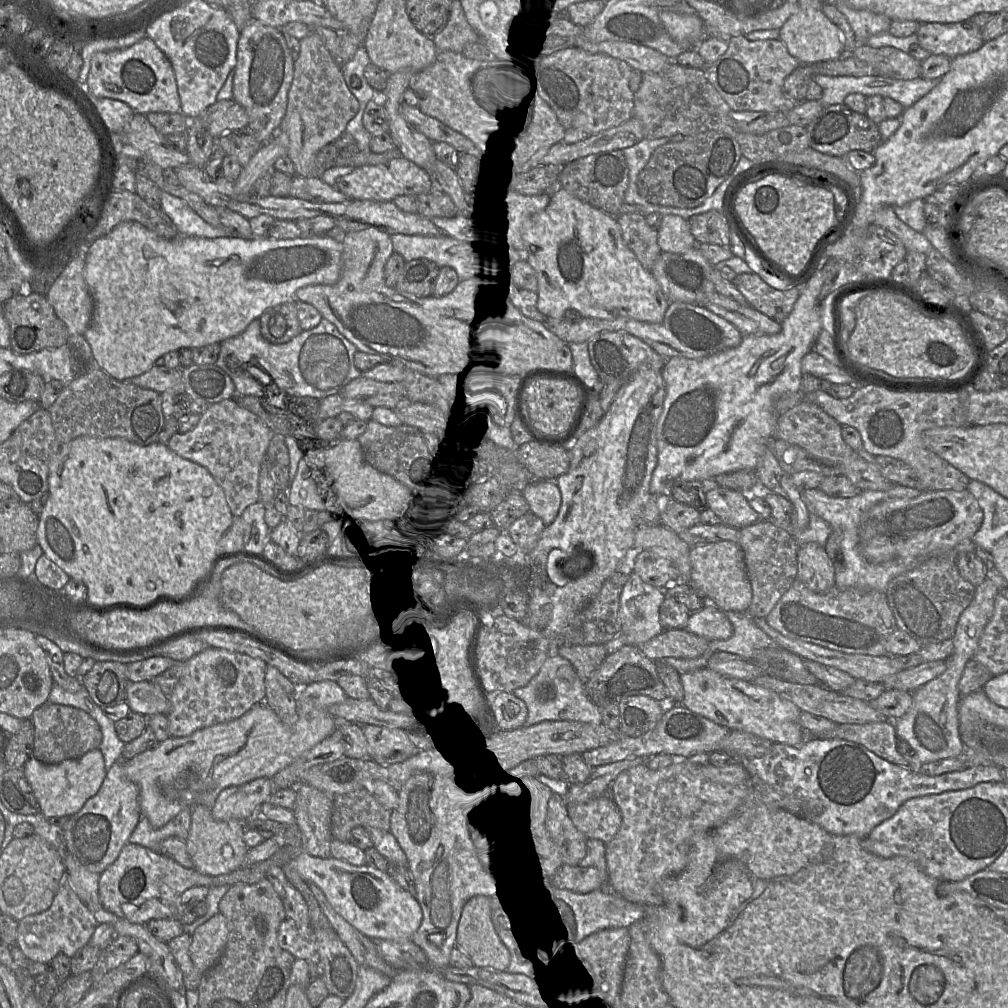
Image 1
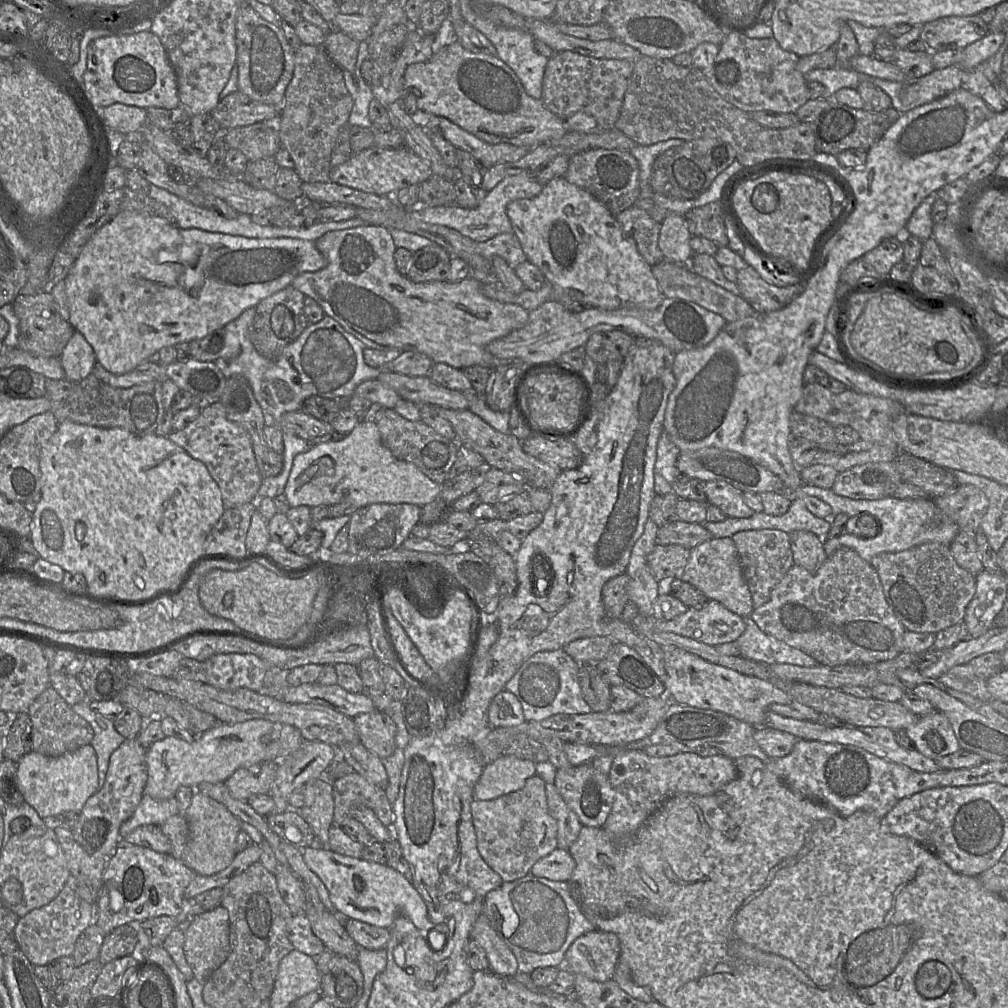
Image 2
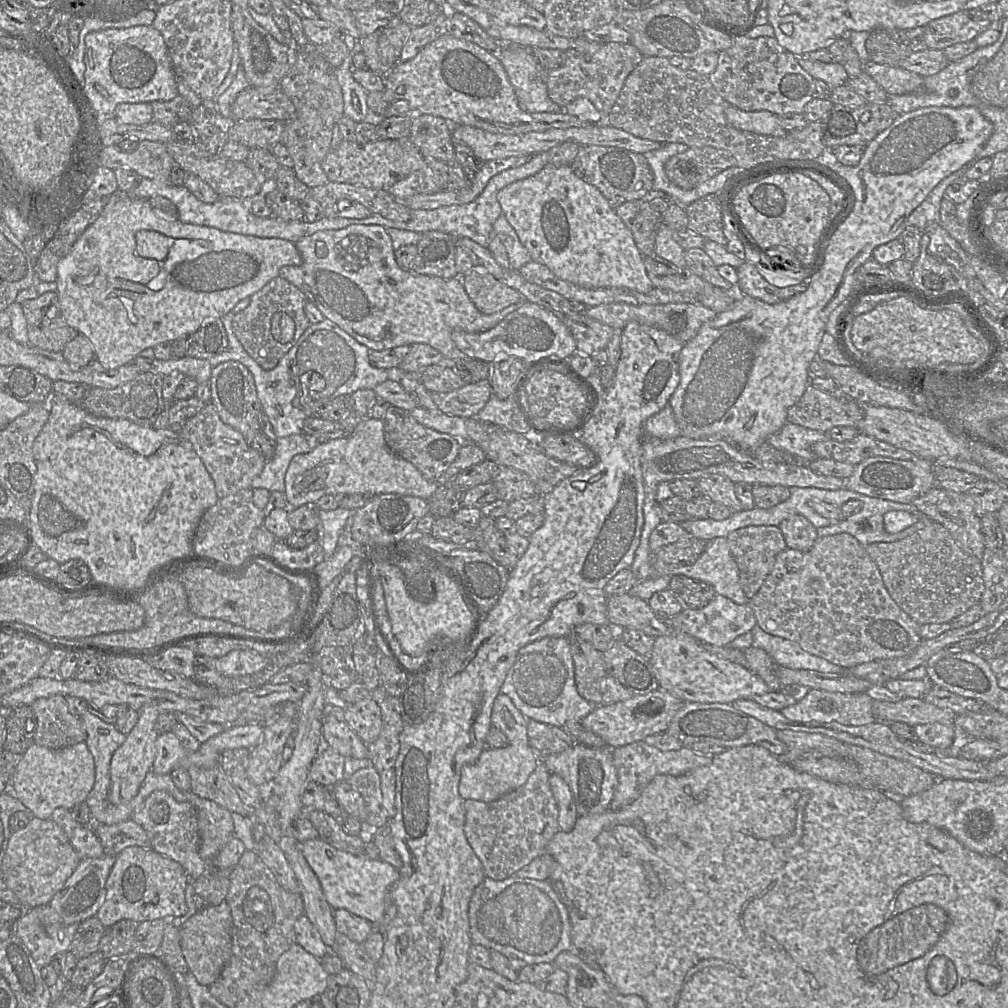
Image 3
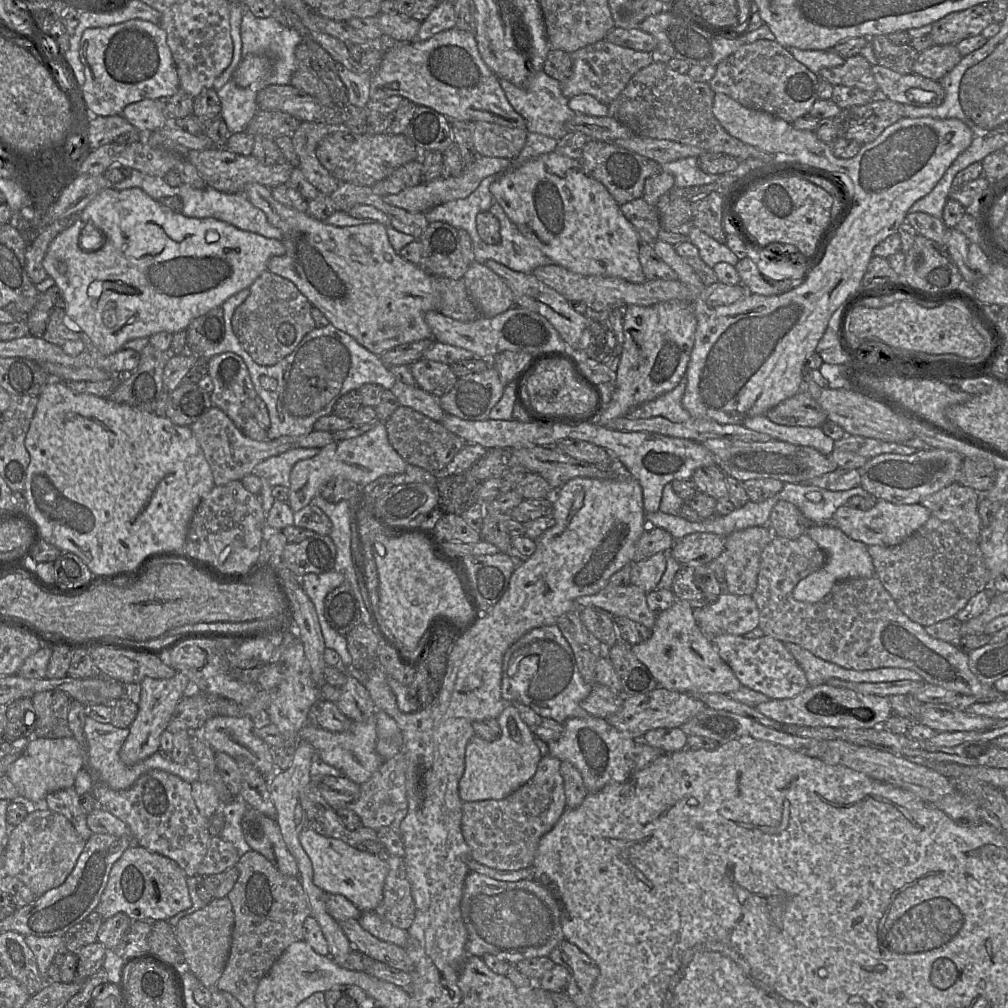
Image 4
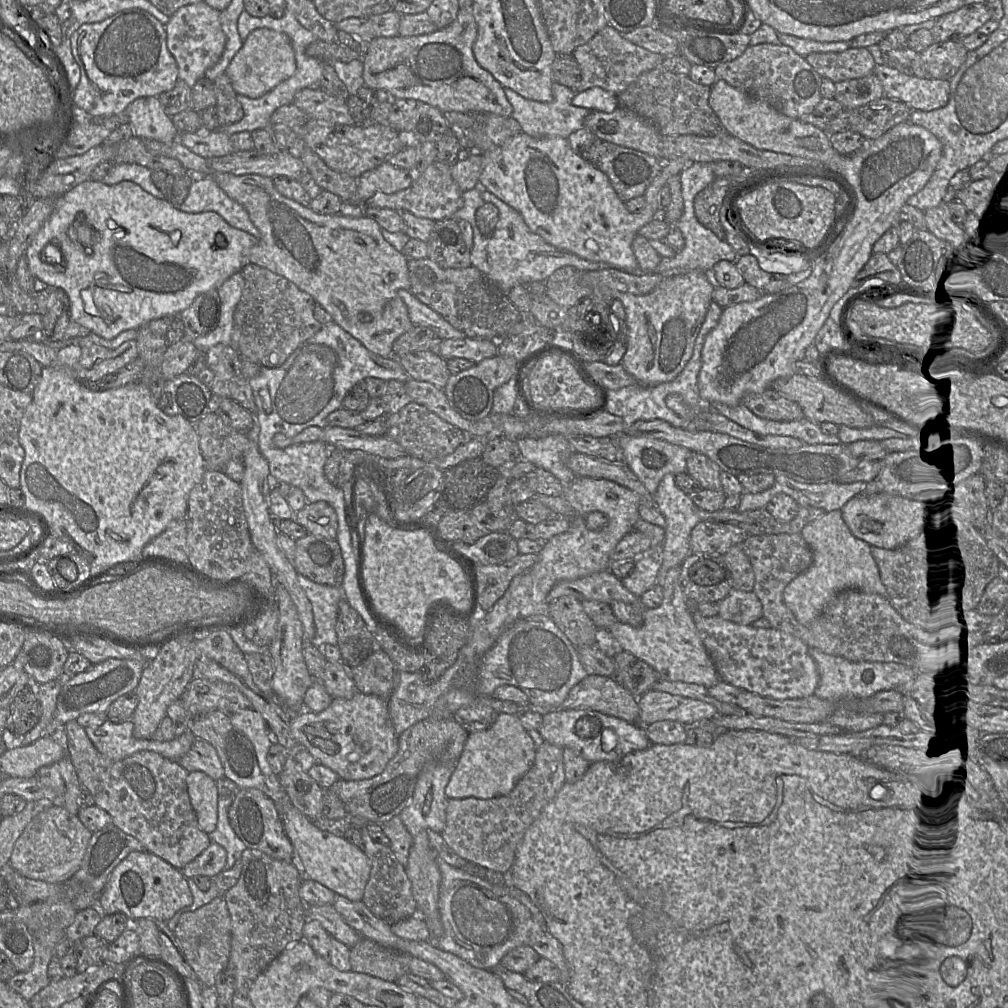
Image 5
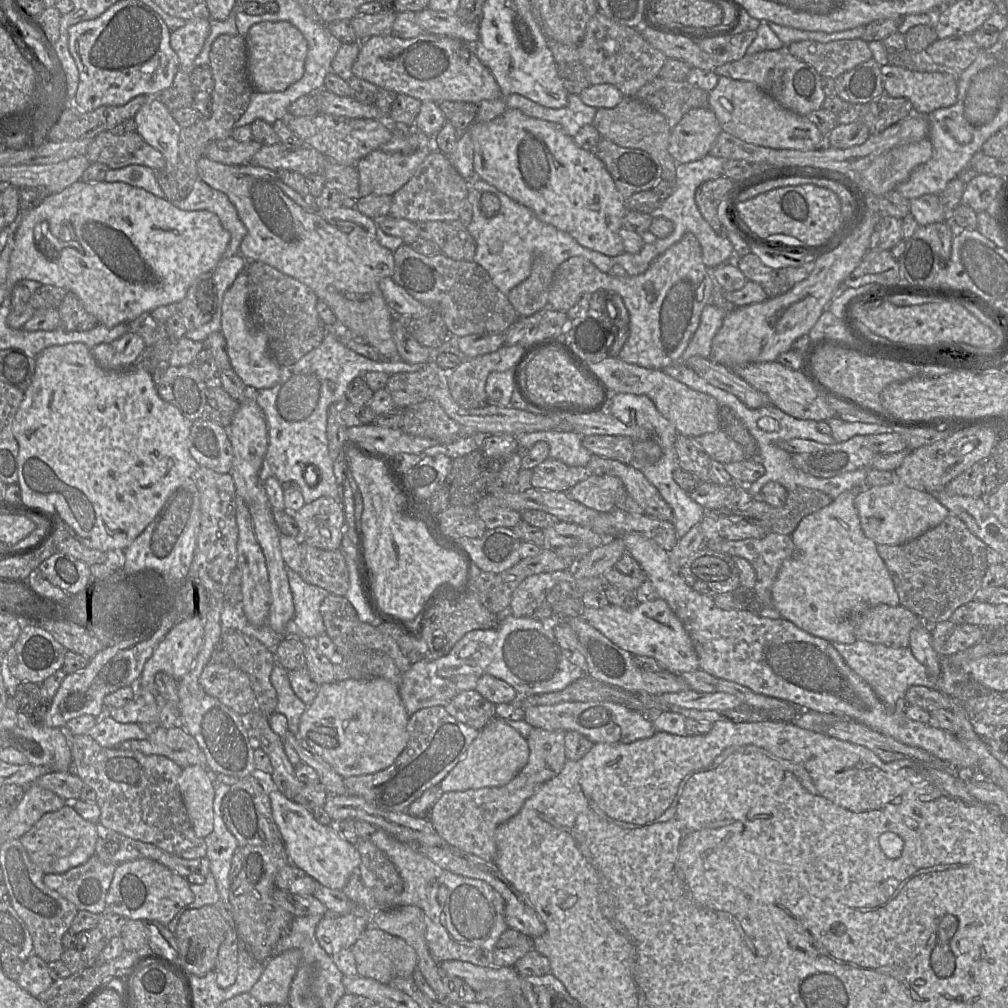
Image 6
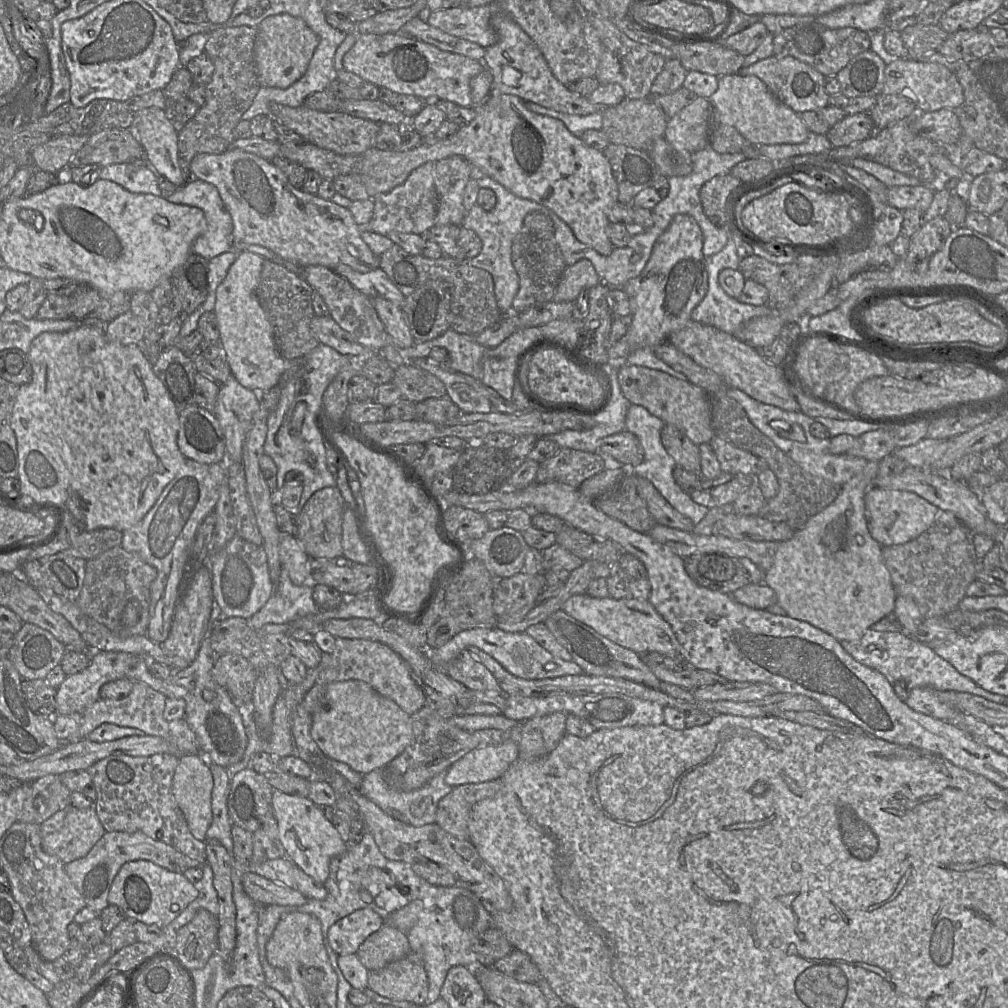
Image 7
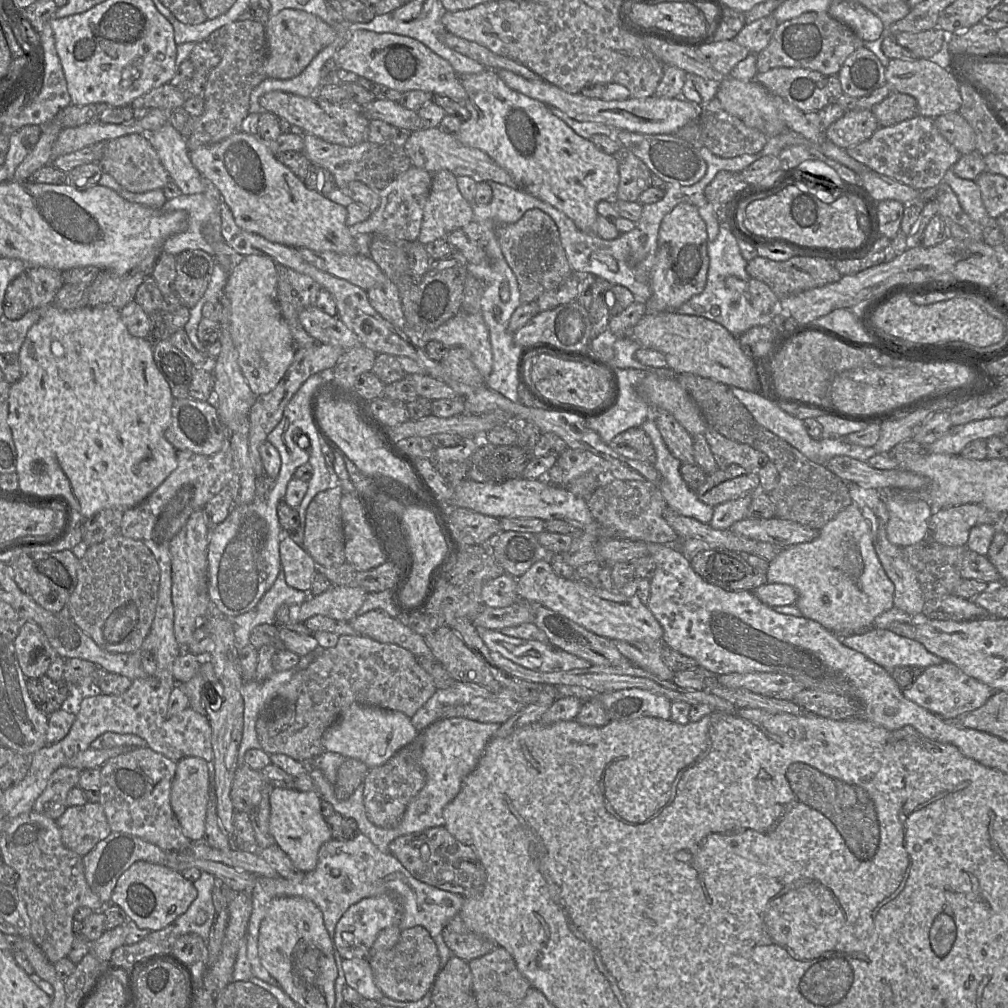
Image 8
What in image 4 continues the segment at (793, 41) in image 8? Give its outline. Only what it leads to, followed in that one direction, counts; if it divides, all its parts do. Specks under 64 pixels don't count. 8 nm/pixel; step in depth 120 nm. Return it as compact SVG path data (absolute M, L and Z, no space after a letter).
M860 54L845 59L835 67L825 67L819 72L833 86L856 87L867 92L878 92L878 85L871 71L872 65Z

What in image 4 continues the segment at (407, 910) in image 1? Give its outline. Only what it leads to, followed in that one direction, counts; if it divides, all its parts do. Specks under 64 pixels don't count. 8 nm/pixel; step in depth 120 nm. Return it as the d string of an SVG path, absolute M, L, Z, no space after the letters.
M304 828L299 840L313 868L313 882L325 893L346 897L360 911L375 911L382 900L388 867L379 856L360 851L342 840Z

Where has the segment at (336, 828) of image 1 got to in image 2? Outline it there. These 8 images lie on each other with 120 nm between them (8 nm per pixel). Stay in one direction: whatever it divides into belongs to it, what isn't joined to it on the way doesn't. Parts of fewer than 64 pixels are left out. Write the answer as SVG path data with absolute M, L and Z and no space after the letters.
M356 771L332 783L334 799L333 823L340 824L350 816L354 805L365 805L372 809L383 825L392 829L394 815L392 805L384 787L367 781Z

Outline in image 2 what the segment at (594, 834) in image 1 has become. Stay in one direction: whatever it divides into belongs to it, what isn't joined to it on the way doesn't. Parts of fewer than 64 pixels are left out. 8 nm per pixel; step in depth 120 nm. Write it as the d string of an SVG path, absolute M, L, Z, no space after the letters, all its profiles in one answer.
M591 763L571 766L557 769L554 784L565 803L578 816L582 826L602 828L615 799L615 791L606 774Z

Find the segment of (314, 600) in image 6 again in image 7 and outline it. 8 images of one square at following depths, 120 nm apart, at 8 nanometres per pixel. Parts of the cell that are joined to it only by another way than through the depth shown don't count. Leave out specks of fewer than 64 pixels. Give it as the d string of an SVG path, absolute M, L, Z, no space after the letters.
M282 566L273 594L266 604L248 619L248 624L258 631L267 624L289 624L300 617L317 613L320 609L313 599L313 586L311 583L294 585L288 571Z

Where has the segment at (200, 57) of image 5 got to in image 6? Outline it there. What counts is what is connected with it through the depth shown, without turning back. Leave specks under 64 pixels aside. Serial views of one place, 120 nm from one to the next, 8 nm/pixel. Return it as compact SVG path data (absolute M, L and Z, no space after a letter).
M205 18L188 19L182 27L171 31L170 45L179 58L179 69L191 73L209 32L209 20Z

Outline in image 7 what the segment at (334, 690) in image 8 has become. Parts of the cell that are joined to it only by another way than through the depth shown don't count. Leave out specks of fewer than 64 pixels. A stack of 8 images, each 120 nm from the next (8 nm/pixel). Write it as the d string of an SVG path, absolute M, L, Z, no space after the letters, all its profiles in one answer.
M336 638L335 648L330 656L330 666L321 672L301 702L304 709L311 715L325 708L325 693L328 685L346 680L360 680L367 683L382 696L393 700L410 716L428 703L423 687L405 661L393 649L383 643L366 639Z

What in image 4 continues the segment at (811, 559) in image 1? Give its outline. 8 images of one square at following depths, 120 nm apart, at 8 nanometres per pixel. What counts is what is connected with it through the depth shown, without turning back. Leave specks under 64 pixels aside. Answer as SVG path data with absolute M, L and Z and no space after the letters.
M780 500L772 508L769 527L774 535L797 539L806 533L809 526L799 508L788 501Z

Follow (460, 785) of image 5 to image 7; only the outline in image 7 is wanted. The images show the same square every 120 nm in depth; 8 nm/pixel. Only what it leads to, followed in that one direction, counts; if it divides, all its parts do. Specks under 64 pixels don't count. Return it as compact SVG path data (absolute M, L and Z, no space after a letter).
M513 740L476 748L446 769L445 782L456 787L498 779L518 757L519 745Z

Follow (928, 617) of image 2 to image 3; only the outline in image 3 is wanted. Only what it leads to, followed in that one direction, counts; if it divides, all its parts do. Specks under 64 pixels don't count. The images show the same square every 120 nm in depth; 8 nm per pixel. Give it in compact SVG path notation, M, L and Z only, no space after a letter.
M934 520L904 539L895 542L872 543L864 548L877 565L891 598L906 614L921 625L950 622L973 605L978 604L984 593L982 560L964 552L949 531Z

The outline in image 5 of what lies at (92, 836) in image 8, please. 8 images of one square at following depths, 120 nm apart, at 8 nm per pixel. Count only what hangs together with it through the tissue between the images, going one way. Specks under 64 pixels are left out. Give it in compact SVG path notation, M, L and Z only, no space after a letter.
M52 806L35 816L17 839L9 864L20 875L48 883L68 882L79 870L92 832L63 807Z

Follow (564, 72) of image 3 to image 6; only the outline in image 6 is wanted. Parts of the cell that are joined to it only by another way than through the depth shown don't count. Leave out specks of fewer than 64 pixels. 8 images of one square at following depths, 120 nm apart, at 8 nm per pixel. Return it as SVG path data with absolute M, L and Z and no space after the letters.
M598 11L587 23L578 48L591 85L612 84L624 97L634 97L645 84L659 76L667 56L647 42L636 28L618 24Z

